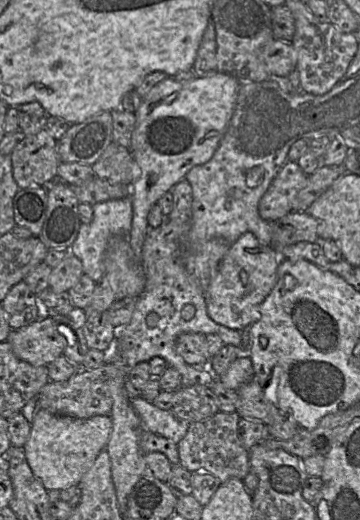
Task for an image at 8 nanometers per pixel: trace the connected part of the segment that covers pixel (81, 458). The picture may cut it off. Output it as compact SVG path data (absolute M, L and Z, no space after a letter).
M40 408L31 424L31 433L24 446L28 464L47 491L77 486L99 453L107 447L112 429L111 417L107 415L80 419L54 415Z

